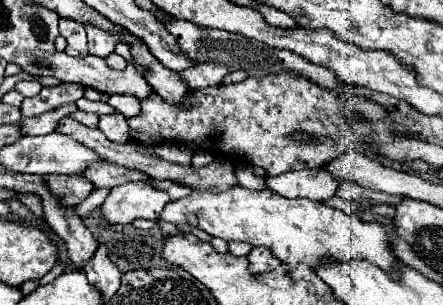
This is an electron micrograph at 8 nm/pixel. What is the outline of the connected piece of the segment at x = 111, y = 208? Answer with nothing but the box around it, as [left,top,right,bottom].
[100,182,170,224]

